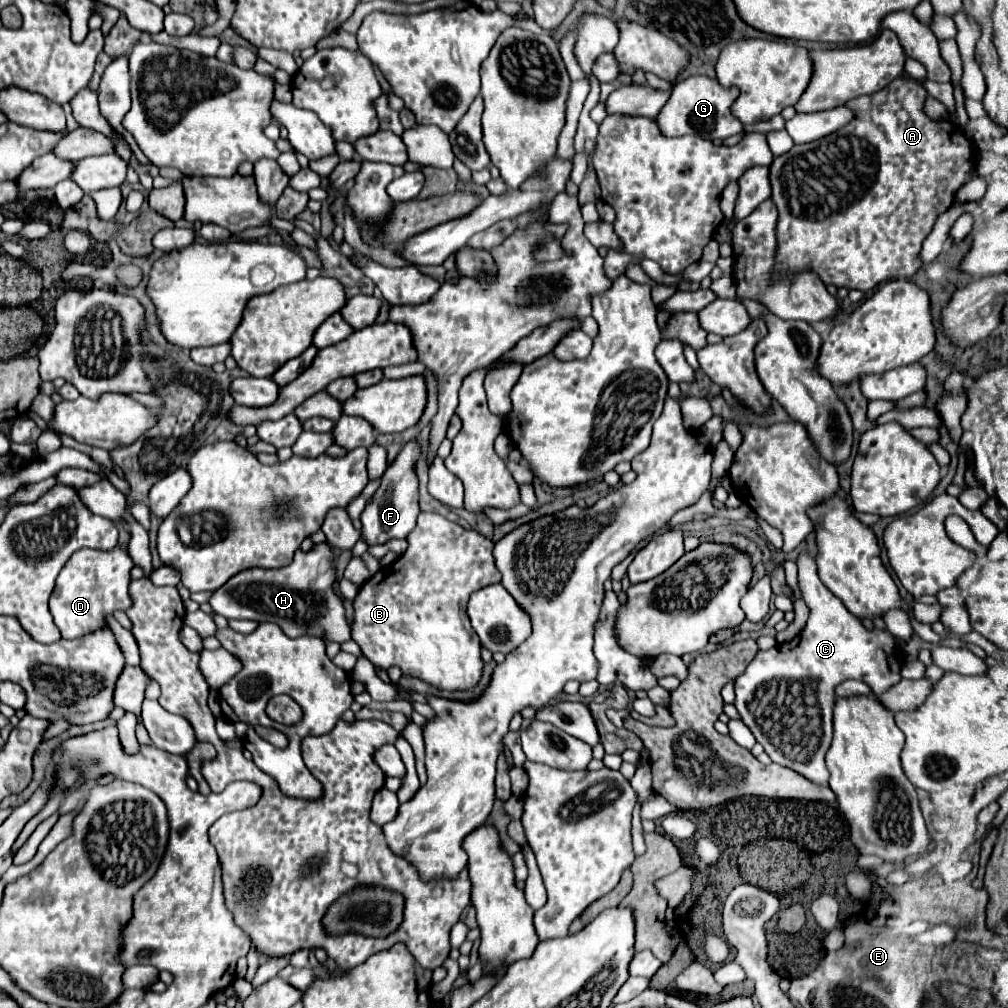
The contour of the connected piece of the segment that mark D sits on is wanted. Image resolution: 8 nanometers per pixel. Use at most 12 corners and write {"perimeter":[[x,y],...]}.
{"perimeter":[[127,543],[79,549],[49,609],[63,639],[131,607]]}

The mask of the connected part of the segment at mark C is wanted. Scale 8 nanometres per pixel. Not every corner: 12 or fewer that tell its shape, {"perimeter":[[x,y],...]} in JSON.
{"perimeter":[[821,583],[791,641],[755,655],[735,707],[775,763],[829,781],[835,685],[881,695],[903,651]]}

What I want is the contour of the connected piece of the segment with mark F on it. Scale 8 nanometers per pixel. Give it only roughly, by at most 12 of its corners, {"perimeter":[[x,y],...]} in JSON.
{"perimeter":[[411,441],[361,515],[367,545],[401,539],[419,515]]}

